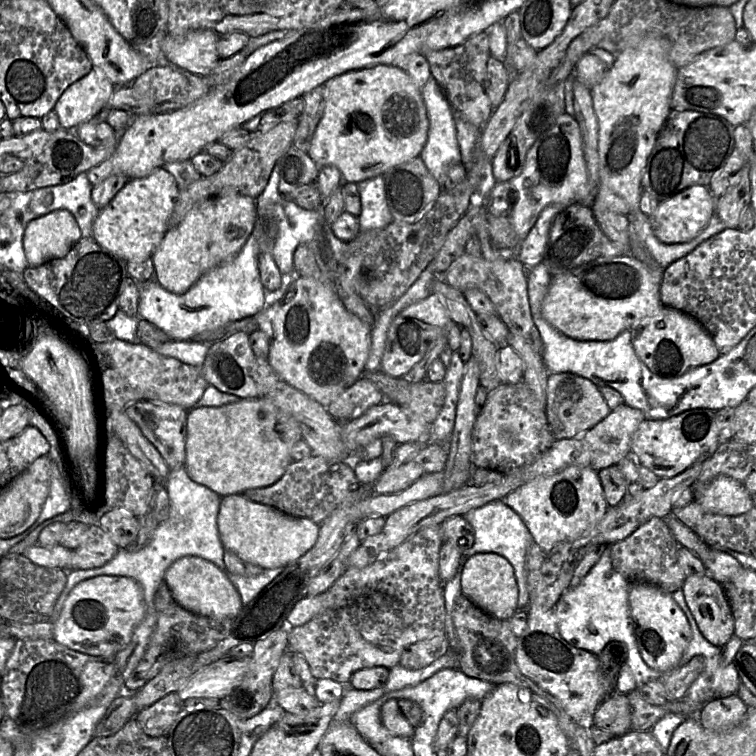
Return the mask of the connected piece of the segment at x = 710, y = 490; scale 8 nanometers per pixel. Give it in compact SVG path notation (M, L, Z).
M718 476L707 484L693 486L694 501L705 511L738 516L755 506L753 497L746 490L744 483L728 476Z

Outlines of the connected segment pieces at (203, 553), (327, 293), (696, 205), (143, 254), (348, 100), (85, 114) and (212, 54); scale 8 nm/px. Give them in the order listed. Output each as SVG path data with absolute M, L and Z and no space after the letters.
M185 467L170 471L165 481L165 487L170 499L170 515L164 523L159 525L151 541L140 549L120 549L116 556L102 567L66 571L68 576L66 587L58 598L48 622L55 623L58 620L67 597L80 582L100 575L123 576L137 581L143 590L146 611L144 618L134 630L134 632L138 630L140 633L148 616L148 605L154 605L155 594L164 581L166 571L176 560L185 556L197 556L214 563L233 583L240 594L243 606L249 604L282 572L283 568L263 569L261 574L253 577L229 573L224 561L225 548L218 531L218 513L222 497L208 487L192 480Z
M296 275L280 300L253 317L269 338L267 360L280 380L324 407L365 372L371 327L345 308L334 287Z
M704 185L690 186L660 201L651 217L655 236L663 243L685 243L697 237L716 213L714 196Z
M161 167L143 178L129 179L111 202L99 213L93 224L93 238L98 244L125 261L144 261L152 257L169 230L169 219L179 197L180 188L165 167Z
M379 64L347 71L325 82L324 91L323 116L307 152L318 167L336 166L344 181L358 183L420 156L429 120L421 89L404 69Z
M93 66L88 74L68 86L57 100L53 110L57 113L60 128L76 129L81 123L92 119L107 105L115 87L102 70Z
M210 29L192 30L180 38L166 33L161 42L162 55L167 62L206 77L220 60L216 48L218 37Z

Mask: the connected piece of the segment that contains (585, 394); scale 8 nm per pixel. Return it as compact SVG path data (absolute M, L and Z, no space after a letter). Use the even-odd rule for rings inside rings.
M548 372L546 395L546 415L555 441L569 439L584 433L610 413L599 387L587 378L573 373Z

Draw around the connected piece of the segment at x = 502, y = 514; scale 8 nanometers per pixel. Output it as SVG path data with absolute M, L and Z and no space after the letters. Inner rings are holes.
M496 500L485 504L479 508L472 509L463 515L466 520L473 527L475 532L474 544L470 550L466 551L457 568L457 571L453 578L444 583L444 601L446 610L445 619L445 633L452 648L457 652L457 658L459 653L459 641L457 639L453 621L451 618L451 613L456 598L462 594L461 591L461 576L467 560L478 553L492 552L503 556L511 564L514 570L517 586L518 586L518 609L527 610L528 609L528 589L527 589L527 575L526 575L526 556L529 545L532 542L530 532L520 518L520 516L509 506L504 504L501 500Z

